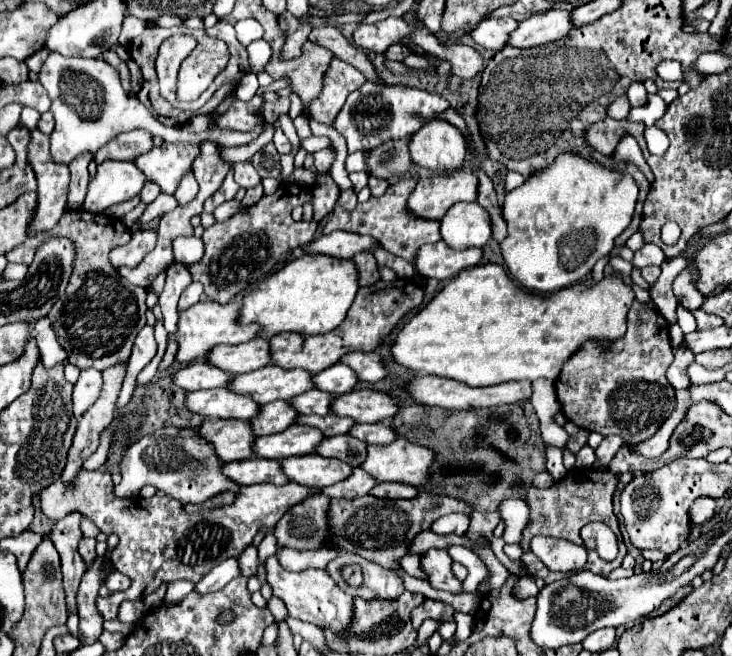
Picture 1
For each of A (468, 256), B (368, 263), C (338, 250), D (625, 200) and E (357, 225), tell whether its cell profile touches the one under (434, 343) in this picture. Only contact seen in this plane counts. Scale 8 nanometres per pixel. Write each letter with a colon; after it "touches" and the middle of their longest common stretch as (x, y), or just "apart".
A: touches (462, 270)
B: apart
C: apart
D: touches (539, 292)
E: apart

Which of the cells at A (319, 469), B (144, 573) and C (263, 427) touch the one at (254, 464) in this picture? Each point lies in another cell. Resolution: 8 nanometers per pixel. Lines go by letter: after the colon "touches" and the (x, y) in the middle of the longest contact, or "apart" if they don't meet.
A: touches (283, 472)
B: touches (265, 482)
C: apart

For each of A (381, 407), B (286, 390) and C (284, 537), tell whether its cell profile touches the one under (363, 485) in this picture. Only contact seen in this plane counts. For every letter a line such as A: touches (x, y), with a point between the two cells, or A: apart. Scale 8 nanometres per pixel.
A: apart
B: apart
C: touches (325, 494)

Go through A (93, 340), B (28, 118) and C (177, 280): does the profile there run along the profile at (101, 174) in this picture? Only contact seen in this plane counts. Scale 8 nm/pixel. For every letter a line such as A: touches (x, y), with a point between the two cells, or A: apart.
A: touches (92, 212)
B: apart
C: apart

